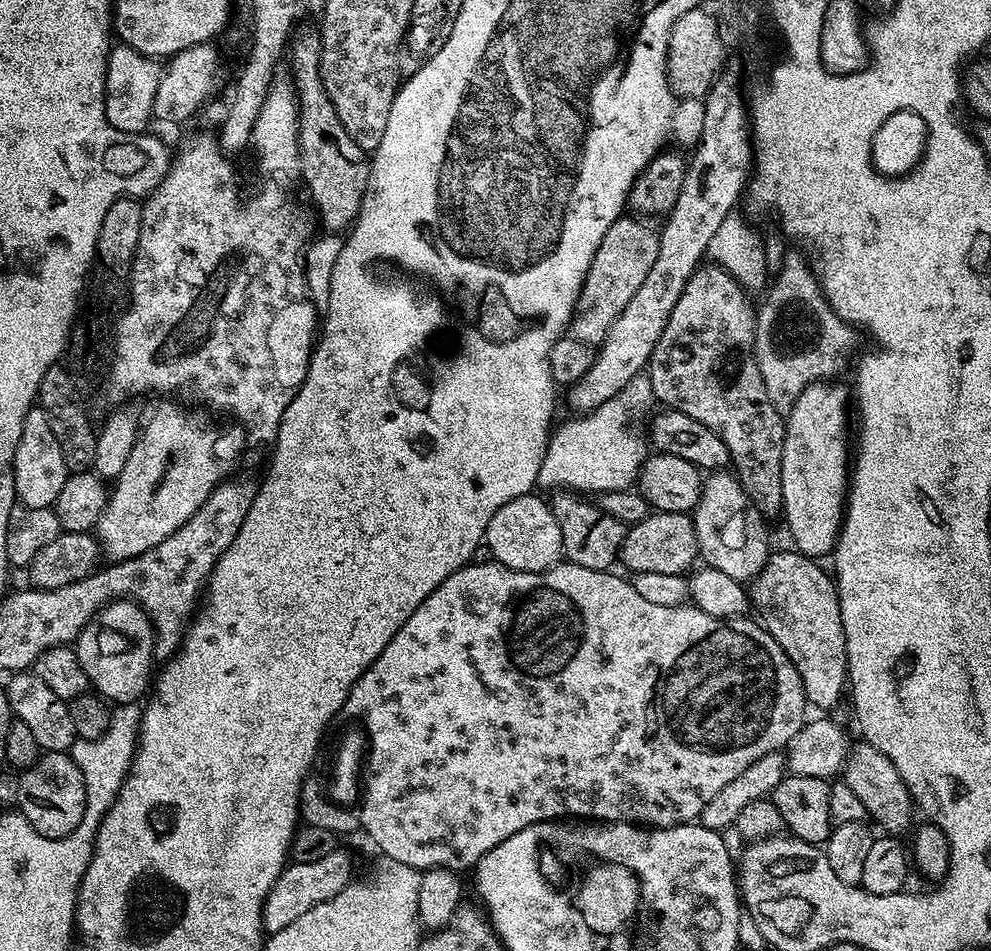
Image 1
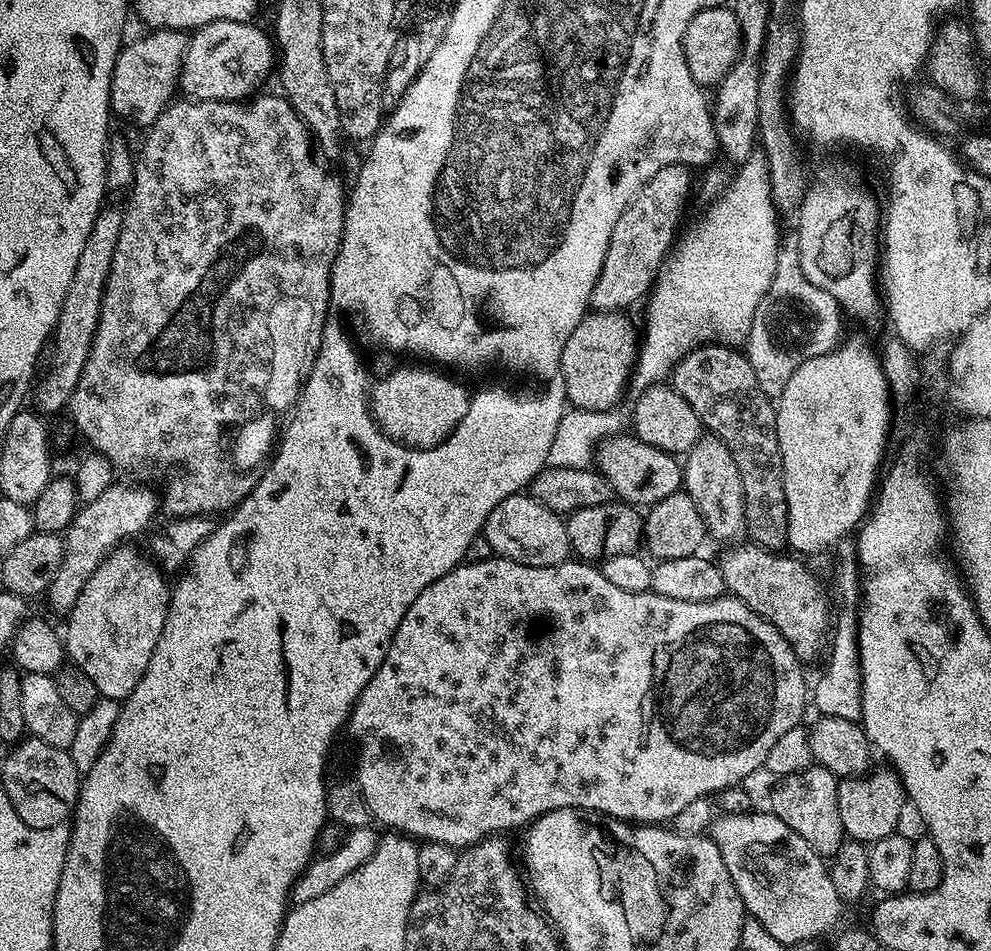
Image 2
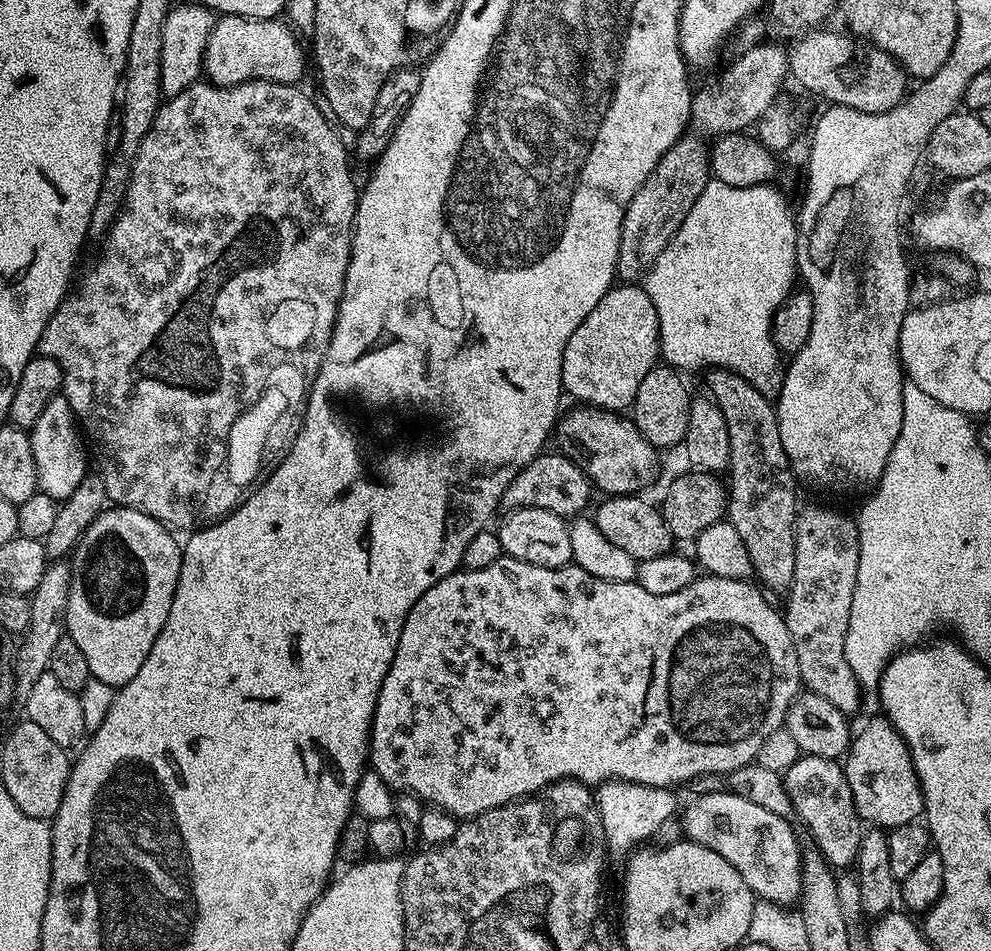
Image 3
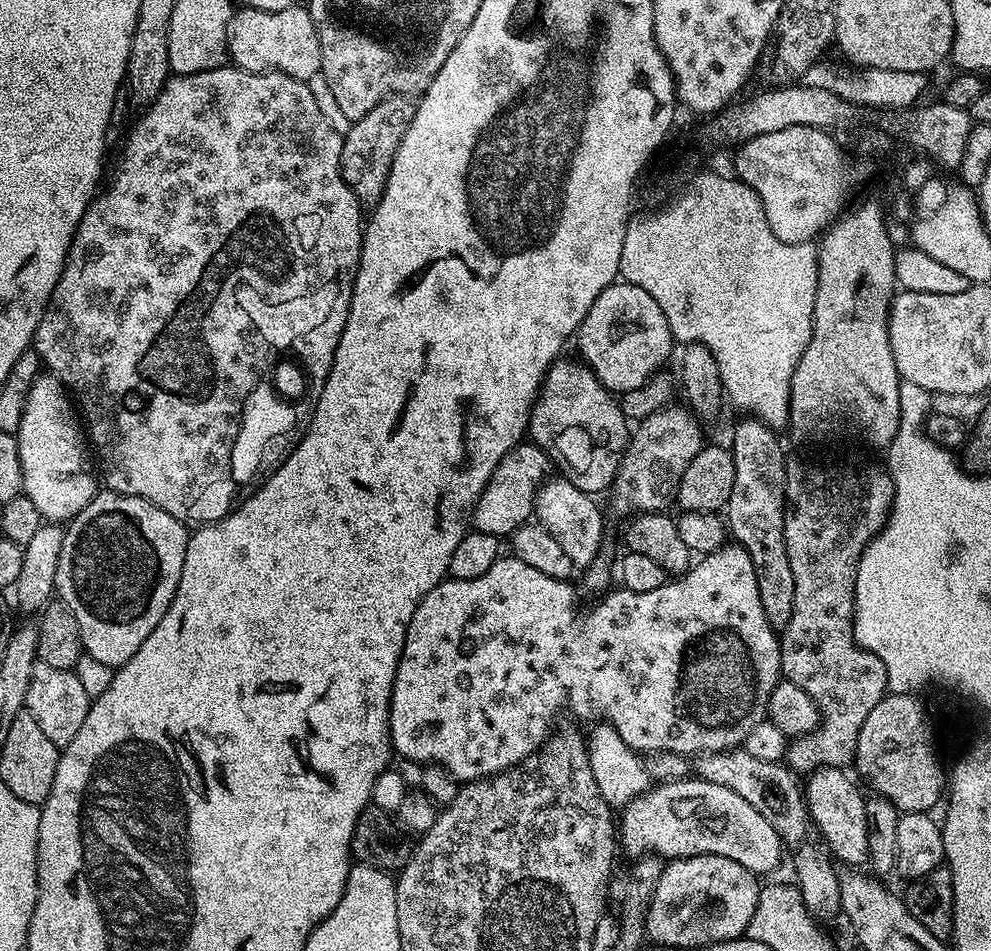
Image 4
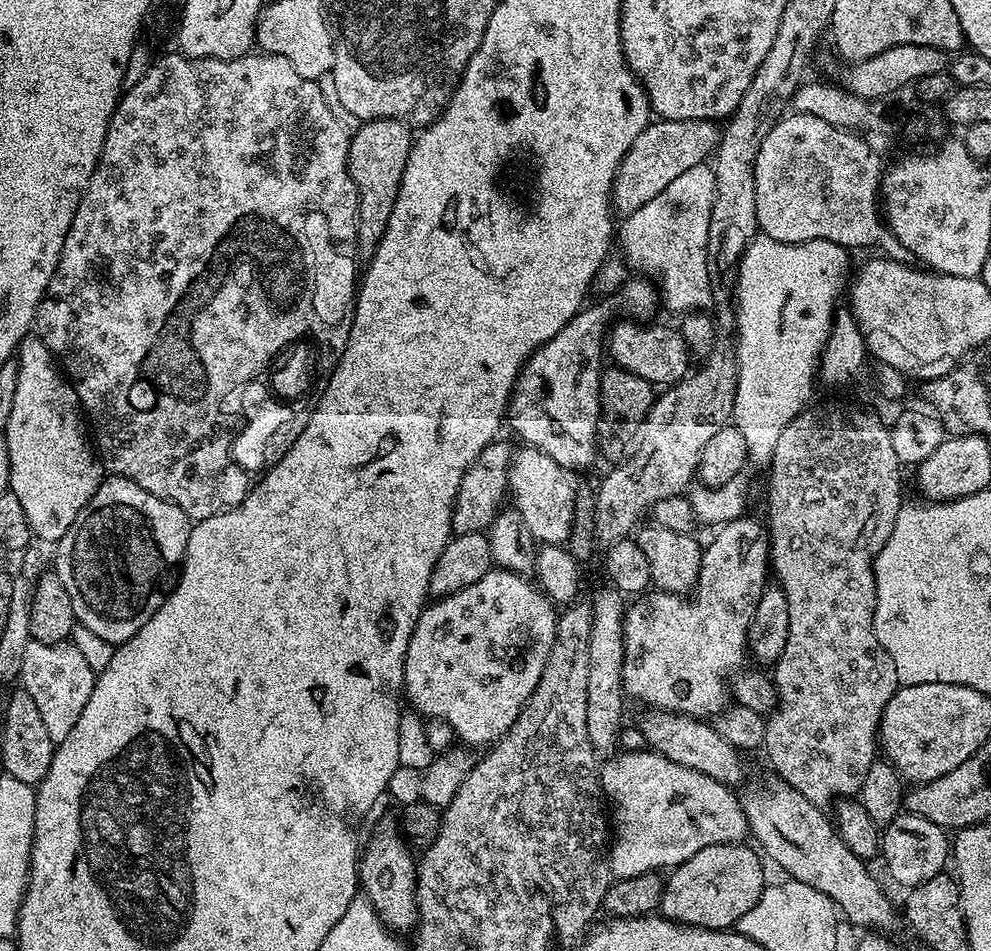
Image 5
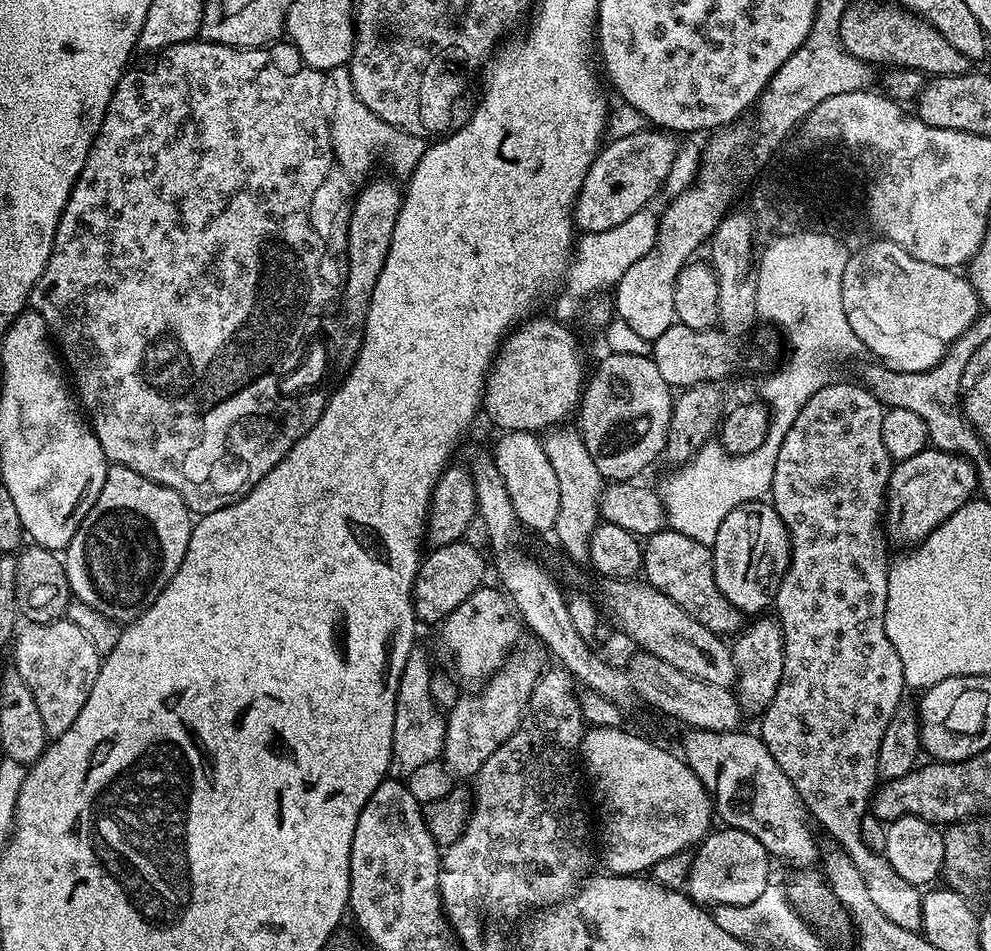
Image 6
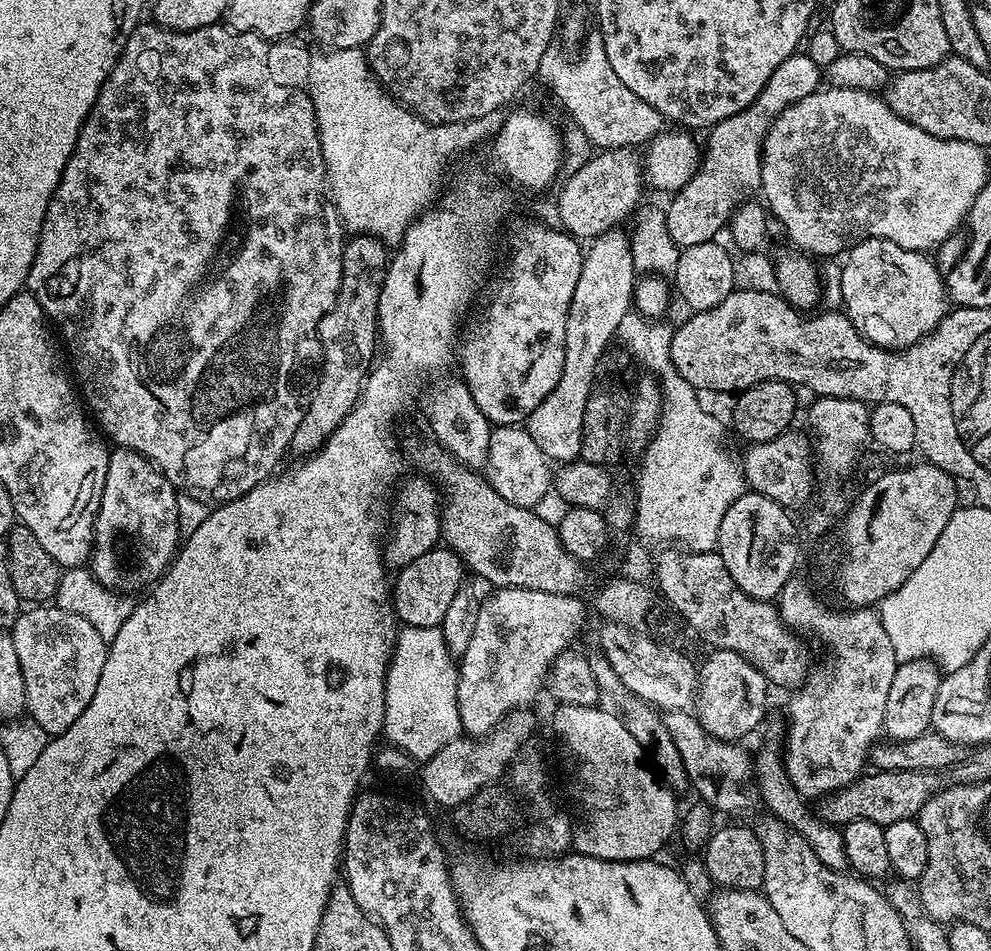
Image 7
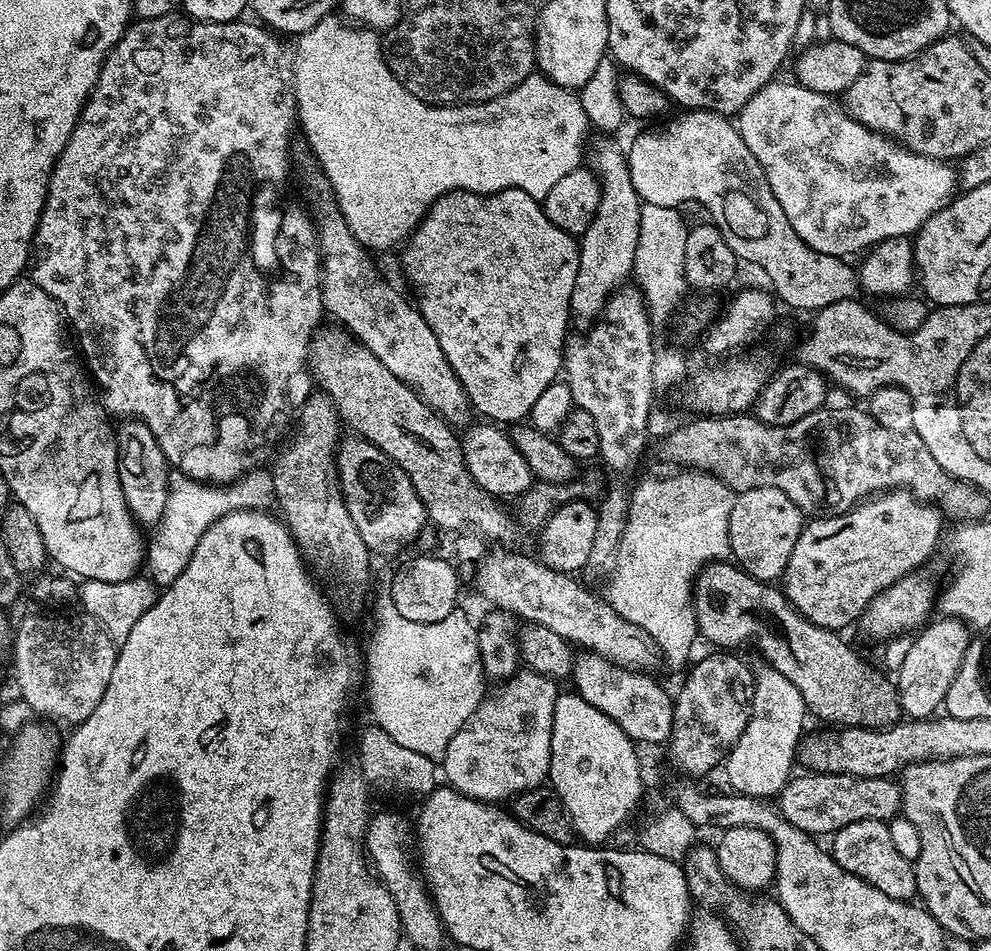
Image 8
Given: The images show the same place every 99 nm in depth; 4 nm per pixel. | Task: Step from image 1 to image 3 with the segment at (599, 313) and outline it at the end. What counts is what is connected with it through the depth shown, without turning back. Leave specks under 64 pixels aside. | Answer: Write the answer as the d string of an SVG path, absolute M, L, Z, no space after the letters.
M692 135L681 136L679 142L670 146L666 154L662 154L650 178L646 178L646 182L638 190L638 194L634 194L627 210L624 211L616 263L616 274L621 281L636 282L648 272L662 254L662 250L666 249L667 244L674 238L675 232L682 226L698 194L706 190L712 176L710 148L707 143L704 145L698 137Z

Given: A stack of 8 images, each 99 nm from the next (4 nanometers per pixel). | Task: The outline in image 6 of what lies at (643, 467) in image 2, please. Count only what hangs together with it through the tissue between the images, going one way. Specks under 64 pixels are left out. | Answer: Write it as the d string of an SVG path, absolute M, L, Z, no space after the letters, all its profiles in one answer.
M539 316L509 331L484 382L483 415L488 415L504 432L540 434L567 421L564 419L580 407L586 372L584 376L576 336L567 323Z

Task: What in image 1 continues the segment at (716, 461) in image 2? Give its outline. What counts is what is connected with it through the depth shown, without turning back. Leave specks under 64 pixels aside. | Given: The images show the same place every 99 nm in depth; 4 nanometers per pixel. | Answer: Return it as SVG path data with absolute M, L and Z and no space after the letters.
M712 470L703 477L700 485L700 500L691 513L694 530L700 547L698 556L707 567L722 570L729 578L741 582L751 582L764 569L770 555L768 548L768 528L766 517L750 502L746 490L742 490L739 480L728 470Z

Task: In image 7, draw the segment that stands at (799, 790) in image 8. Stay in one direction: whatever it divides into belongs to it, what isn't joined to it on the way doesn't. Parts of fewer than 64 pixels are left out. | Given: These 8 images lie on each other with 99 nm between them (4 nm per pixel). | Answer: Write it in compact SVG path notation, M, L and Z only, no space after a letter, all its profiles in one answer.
M881 772L861 774L853 784L831 792L819 801L820 819L828 824L843 826L855 820L869 820L885 826L919 817L922 806L942 787L941 777L934 772Z

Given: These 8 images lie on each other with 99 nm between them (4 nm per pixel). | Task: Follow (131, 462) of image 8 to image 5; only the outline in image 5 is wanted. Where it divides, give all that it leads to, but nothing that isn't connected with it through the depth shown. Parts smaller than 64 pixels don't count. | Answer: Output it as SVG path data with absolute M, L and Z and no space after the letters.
M113 475L101 479L94 498L55 545L54 575L70 596L76 623L114 646L134 638L175 585L192 525L177 504L142 490L138 482Z

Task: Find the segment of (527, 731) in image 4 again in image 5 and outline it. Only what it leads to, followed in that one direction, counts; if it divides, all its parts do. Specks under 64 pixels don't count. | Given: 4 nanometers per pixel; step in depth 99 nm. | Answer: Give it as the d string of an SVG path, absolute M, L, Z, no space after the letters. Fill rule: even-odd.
M745 514L737 520L731 520L728 524L719 525L716 537L701 551L700 554L700 573L696 579L696 587L691 593L690 598L676 596L672 592L662 592L659 590L649 591L627 605L624 613L624 679L622 681L624 691L629 697L632 696L640 704L648 704L649 709L662 712L682 712L686 716L695 718L716 718L725 711L726 703L730 696L729 680L730 677L741 671L745 667L744 659L749 659L748 650L748 627L754 618L754 610L758 606L758 598L762 598L765 588L769 587L768 572L770 576L770 541L765 525L756 520L751 520L751 515ZM491 567L478 582L466 586L449 596L433 599L416 619L414 630L410 634L410 646L406 646L404 655L404 691L403 695L410 703L411 711L427 718L429 721L440 719L442 723L449 724L456 731L456 736L461 745L471 746L473 749L487 749L507 735L514 726L520 711L524 709L524 703L534 694L538 686L538 680L542 678L542 670L546 666L546 658L552 649L552 642L556 639L557 609L551 600L540 591L539 587L529 577L520 576L517 572L511 572L505 568Z

